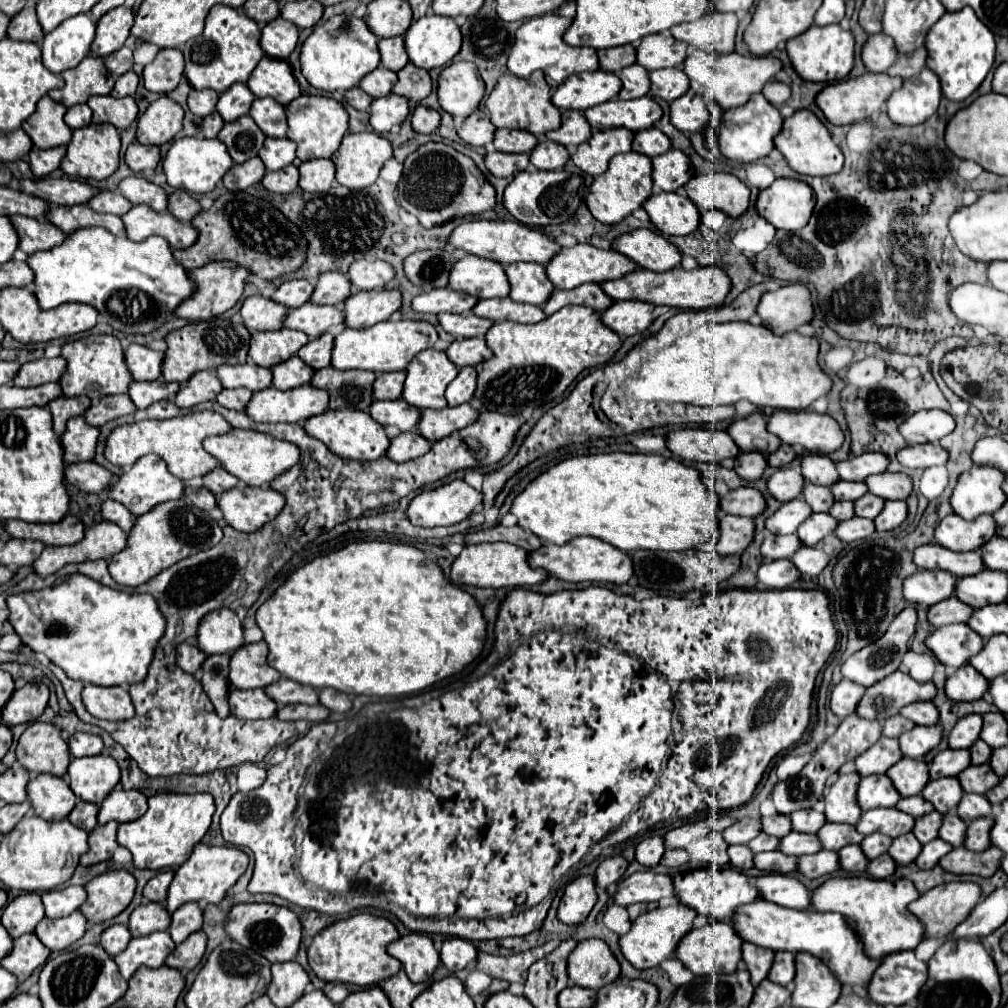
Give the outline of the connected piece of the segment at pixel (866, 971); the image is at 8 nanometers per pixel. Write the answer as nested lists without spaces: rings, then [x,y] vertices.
[[[760,899],[752,901],[752,905],[742,905],[736,911],[736,917],[732,917],[732,925],[736,933],[740,933],[740,939],[748,943],[764,945],[774,951],[808,951],[814,957],[820,957],[836,973],[840,983],[866,987],[878,967],[876,961],[870,961],[864,955],[862,943],[840,913],[818,913],[812,909],[796,911]]]

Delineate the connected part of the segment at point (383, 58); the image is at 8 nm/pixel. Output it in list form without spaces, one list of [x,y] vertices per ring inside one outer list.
[[[402,37],[380,39],[378,49],[380,49],[380,63],[384,67],[388,67],[390,71],[400,71],[408,63],[408,55],[406,55],[406,49],[404,49]]]

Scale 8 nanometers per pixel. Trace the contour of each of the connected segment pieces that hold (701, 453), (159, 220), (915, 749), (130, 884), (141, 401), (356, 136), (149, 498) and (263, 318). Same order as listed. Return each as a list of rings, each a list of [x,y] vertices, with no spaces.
[[[678,429],[668,433],[668,449],[682,461],[698,463],[722,463],[722,459],[736,457],[740,453],[738,445],[726,431],[710,429]]]
[[[134,205],[126,215],[122,215],[126,225],[126,237],[132,241],[144,241],[152,235],[168,239],[172,249],[184,249],[196,243],[198,231],[190,223],[182,223],[172,213],[156,213],[148,205]]]
[[[916,725],[912,731],[902,733],[898,741],[904,757],[918,759],[924,757],[928,751],[932,751],[934,747],[938,747],[938,743],[942,741],[942,729],[940,725],[932,725],[932,727]]]
[[[106,871],[84,885],[88,899],[80,907],[88,923],[104,923],[122,913],[136,889],[136,879],[128,871]]]
[[[134,381],[130,385],[128,395],[130,395],[130,399],[134,401],[134,405],[138,409],[146,409],[148,405],[152,405],[156,401],[168,399],[168,391],[166,391],[166,383],[164,381],[148,381],[148,383]]]
[[[346,133],[340,149],[332,155],[336,165],[336,181],[348,189],[364,189],[378,179],[378,173],[386,159],[392,157],[392,145],[378,133]]]
[[[144,455],[140,457],[130,471],[122,473],[116,483],[108,489],[108,497],[120,501],[122,505],[126,505],[136,517],[148,513],[152,507],[172,501],[172,499],[180,499],[184,495],[184,481],[180,481],[178,477],[174,477],[172,473],[168,473],[168,465],[164,465],[164,461],[156,455]]]
[[[254,295],[244,301],[240,315],[248,331],[270,331],[270,329],[282,329],[284,317],[288,315],[288,307],[272,299]]]

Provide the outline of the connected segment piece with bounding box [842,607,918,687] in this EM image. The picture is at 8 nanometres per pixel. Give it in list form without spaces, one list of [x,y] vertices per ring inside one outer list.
[[[906,607],[900,615],[896,615],[896,619],[892,621],[892,625],[888,627],[888,631],[874,643],[866,645],[864,649],[856,651],[854,655],[850,655],[846,659],[846,663],[842,665],[842,675],[854,683],[860,683],[864,687],[870,687],[874,685],[876,681],[882,681],[884,677],[888,677],[890,673],[894,673],[900,663],[902,663],[902,657],[904,653],[908,651],[908,641],[910,637],[914,635],[914,629],[916,629],[916,621],[918,621],[918,615],[916,615],[916,609],[914,607]]]

